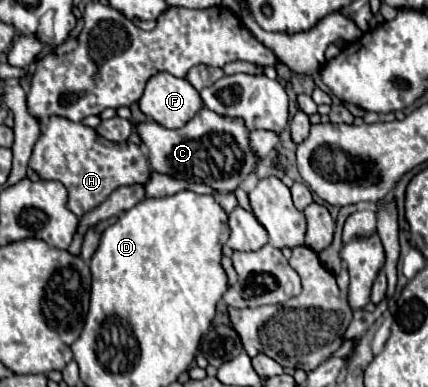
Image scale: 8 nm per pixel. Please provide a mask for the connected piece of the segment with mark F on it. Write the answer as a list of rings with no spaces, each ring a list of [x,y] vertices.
[[[159,72],[147,82],[139,106],[147,118],[161,126],[181,128],[203,108],[203,100],[185,78]]]

